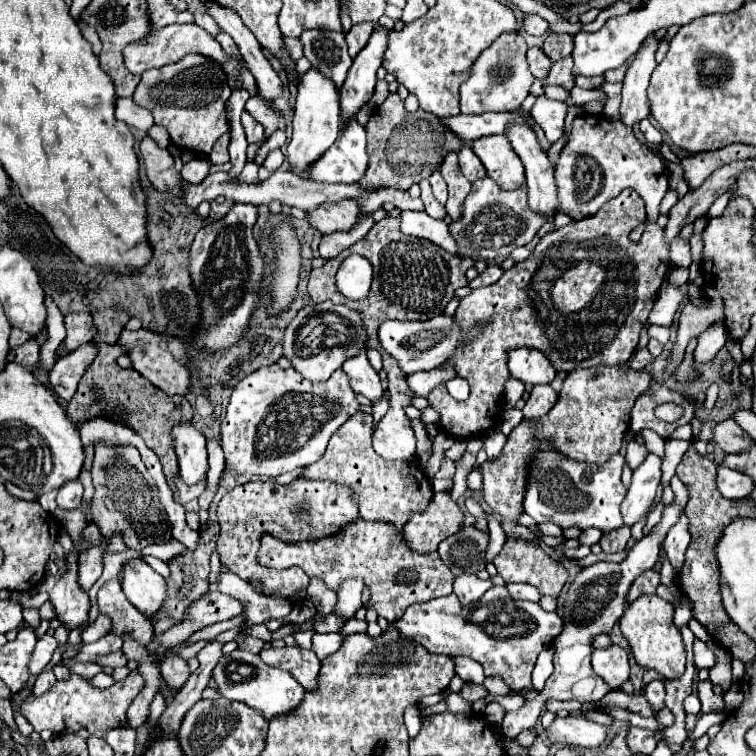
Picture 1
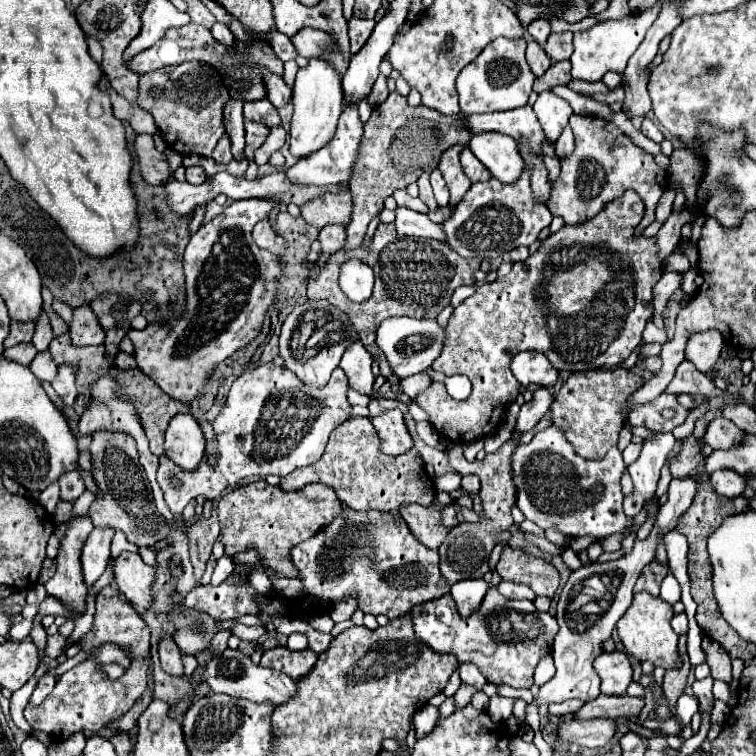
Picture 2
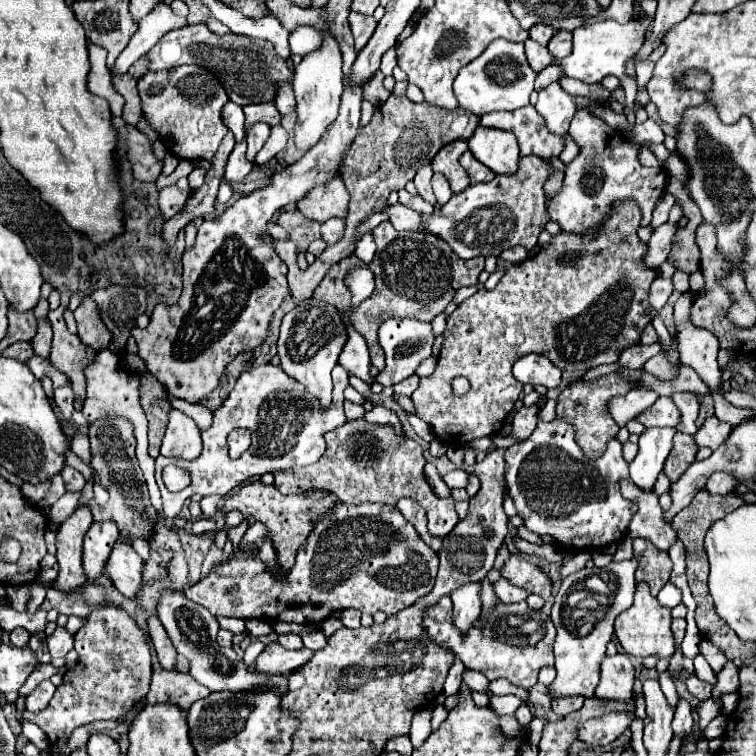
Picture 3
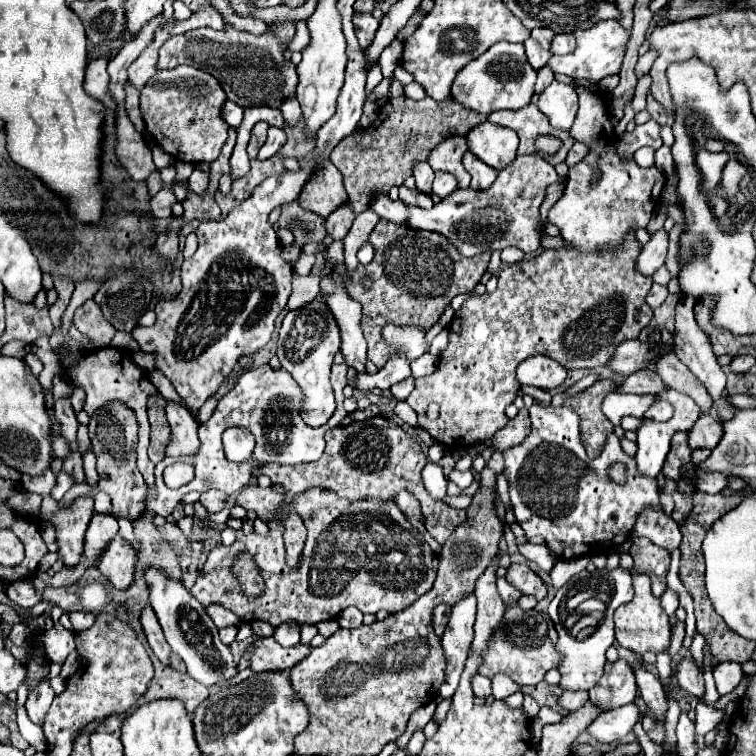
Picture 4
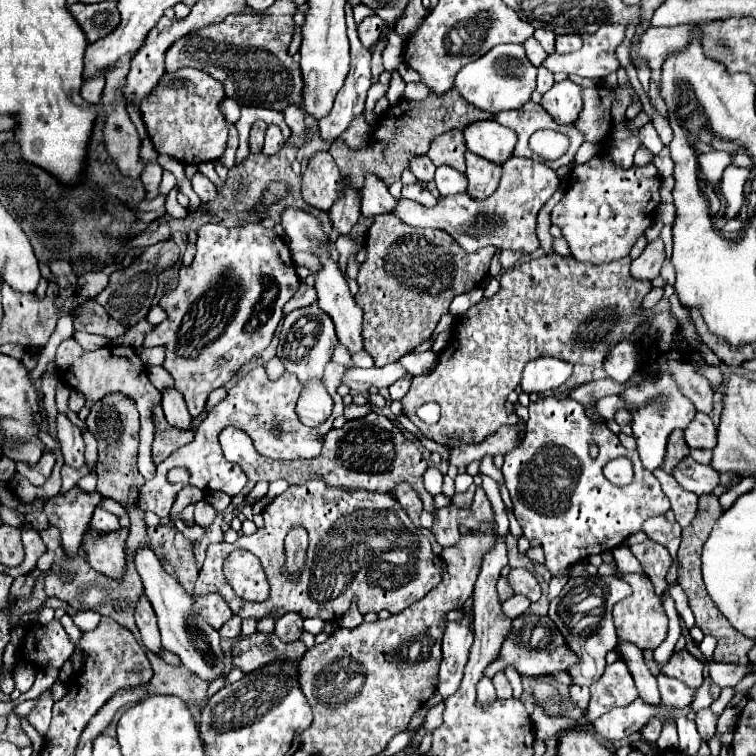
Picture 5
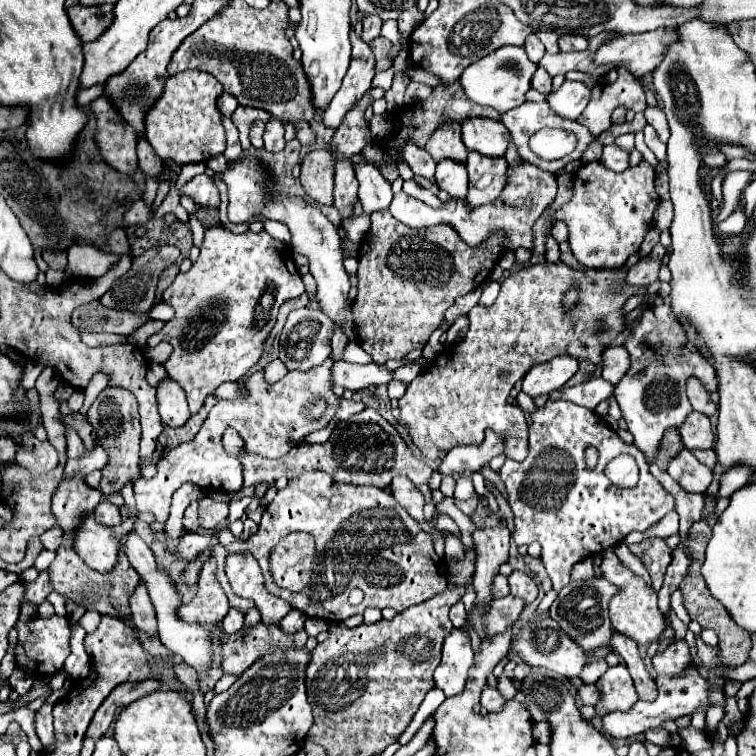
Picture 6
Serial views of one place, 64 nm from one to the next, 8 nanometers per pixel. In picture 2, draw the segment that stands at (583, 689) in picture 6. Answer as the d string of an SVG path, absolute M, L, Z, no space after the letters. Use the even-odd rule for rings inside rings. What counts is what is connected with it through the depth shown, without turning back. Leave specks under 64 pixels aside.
M566 700L566 702L560 702L560 704L548 704L548 710L552 716L558 716L558 718L564 718L568 714L574 714L582 708L584 702L578 702L578 700Z

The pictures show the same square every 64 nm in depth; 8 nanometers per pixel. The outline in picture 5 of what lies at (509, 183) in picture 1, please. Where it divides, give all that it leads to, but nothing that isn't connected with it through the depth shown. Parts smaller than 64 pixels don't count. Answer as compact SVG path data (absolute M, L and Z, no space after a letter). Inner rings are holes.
M482 120L482 122L472 122L464 130L464 140L470 152L490 162L502 164L512 156L516 134L514 130L504 128L494 120Z

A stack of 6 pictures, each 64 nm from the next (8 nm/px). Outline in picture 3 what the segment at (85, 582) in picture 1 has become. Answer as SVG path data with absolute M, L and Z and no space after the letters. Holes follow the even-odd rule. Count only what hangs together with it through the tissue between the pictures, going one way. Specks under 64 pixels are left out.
M110 520L94 522L90 526L90 530L86 532L86 538L84 538L84 556L82 556L84 572L90 580L104 572L104 564L118 538L120 538L118 526L114 526L114 522L110 522Z

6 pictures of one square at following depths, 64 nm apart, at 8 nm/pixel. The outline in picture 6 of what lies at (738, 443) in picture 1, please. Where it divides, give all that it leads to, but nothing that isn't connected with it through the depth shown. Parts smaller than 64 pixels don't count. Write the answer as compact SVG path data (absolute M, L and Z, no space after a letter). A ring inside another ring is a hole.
M692 412L686 418L686 422L678 428L678 434L680 434L684 446L690 448L690 450L694 450L694 448L712 448L712 442L714 442L710 420L700 412Z

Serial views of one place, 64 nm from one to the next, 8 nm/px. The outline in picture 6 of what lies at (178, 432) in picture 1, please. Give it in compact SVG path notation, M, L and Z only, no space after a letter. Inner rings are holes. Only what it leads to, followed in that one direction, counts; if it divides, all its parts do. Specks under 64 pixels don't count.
M166 376L156 386L156 394L158 394L158 412L162 422L170 428L184 426L186 420L190 418L190 410L188 410L186 394L182 394L182 386L178 386L178 382Z

